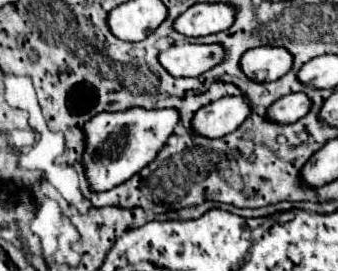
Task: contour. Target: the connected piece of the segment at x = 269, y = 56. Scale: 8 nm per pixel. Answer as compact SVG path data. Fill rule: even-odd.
M259 46L243 54L241 66L255 82L273 82L291 70L293 54L281 46Z

